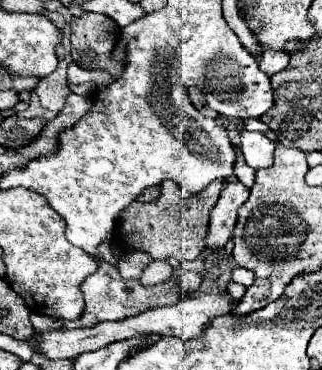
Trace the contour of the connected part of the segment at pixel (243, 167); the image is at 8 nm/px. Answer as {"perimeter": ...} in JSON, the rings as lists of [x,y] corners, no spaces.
{"perimeter":[[[237,152],[237,164],[235,164],[235,176],[237,176],[237,180],[241,180],[241,184],[247,188],[247,190],[251,190],[253,188],[253,180],[255,180],[255,170],[253,168],[249,168],[247,164],[245,164],[245,160],[243,160],[243,156]]]}

